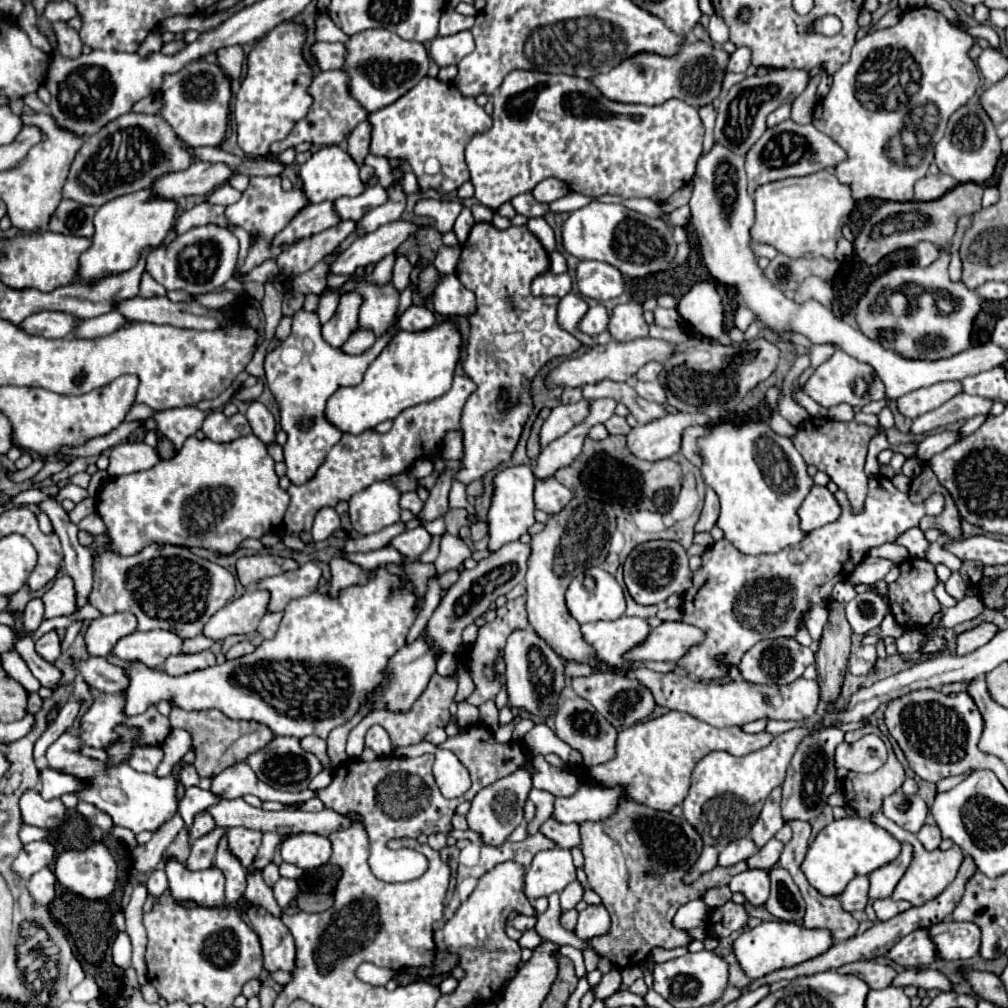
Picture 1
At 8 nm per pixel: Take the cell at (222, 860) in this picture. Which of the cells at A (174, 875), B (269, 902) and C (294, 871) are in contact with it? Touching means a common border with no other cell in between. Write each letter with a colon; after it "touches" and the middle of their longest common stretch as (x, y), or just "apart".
A: touches (224, 880)
B: touches (246, 886)
C: apart

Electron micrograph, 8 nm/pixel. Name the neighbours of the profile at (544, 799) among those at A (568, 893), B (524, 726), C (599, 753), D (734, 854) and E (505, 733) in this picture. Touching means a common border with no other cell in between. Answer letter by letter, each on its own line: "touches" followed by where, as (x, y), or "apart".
A: apart
B: apart
C: apart
D: apart
E: apart

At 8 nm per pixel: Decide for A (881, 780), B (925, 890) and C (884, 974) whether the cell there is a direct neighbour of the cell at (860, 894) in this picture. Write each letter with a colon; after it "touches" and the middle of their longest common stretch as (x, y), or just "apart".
A: apart
B: apart
C: apart

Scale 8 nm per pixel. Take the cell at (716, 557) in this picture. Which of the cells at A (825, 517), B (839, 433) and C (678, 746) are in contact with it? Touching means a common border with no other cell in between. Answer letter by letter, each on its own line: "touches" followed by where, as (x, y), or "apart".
A: touches (830, 521)
B: touches (849, 500)
C: apart

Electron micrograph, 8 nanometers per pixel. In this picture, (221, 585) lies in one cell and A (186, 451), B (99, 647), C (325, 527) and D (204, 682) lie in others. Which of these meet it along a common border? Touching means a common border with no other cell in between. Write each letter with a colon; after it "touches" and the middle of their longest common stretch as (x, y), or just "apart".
A: touches (144, 547)
B: touches (124, 611)
C: apart
D: apart

